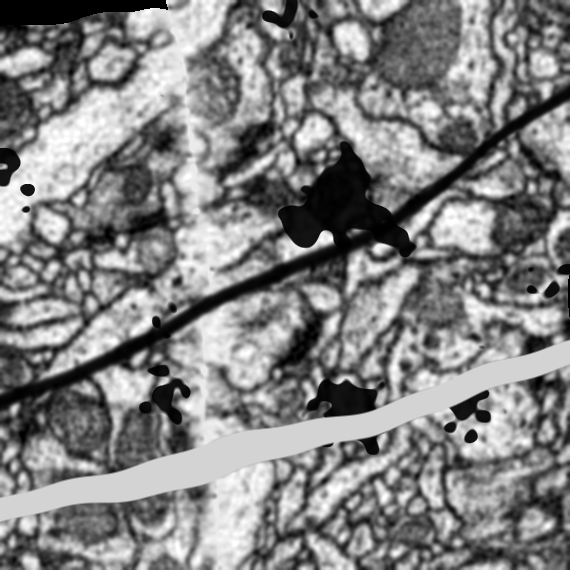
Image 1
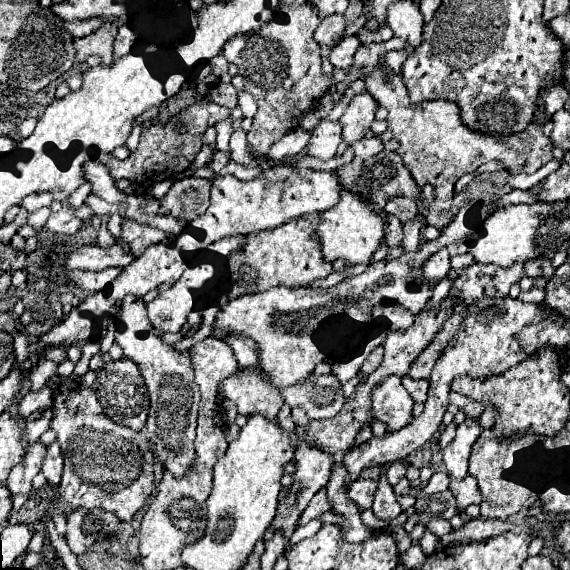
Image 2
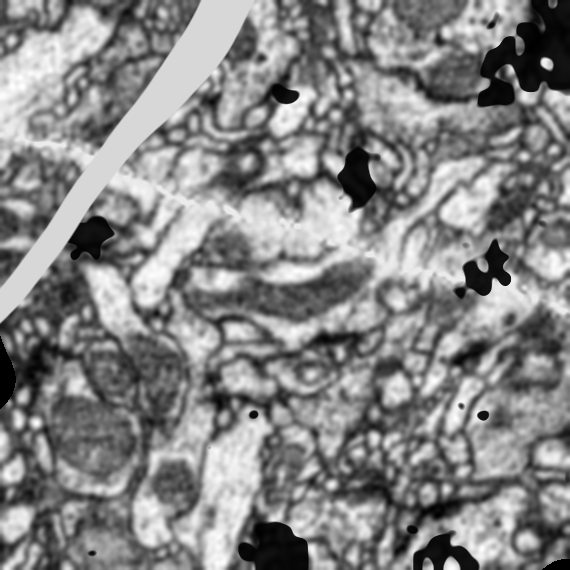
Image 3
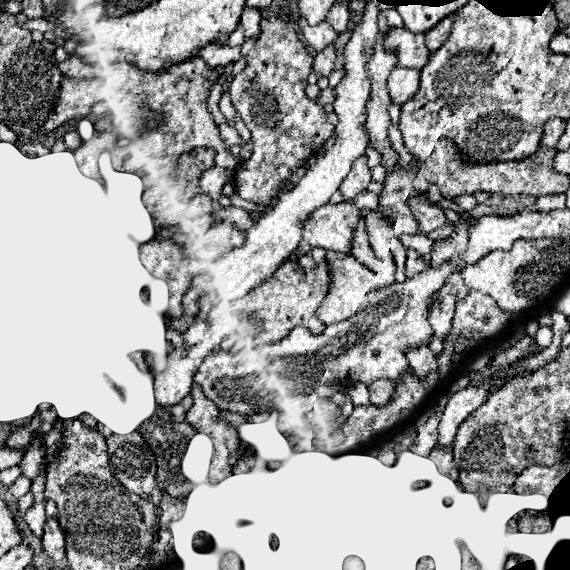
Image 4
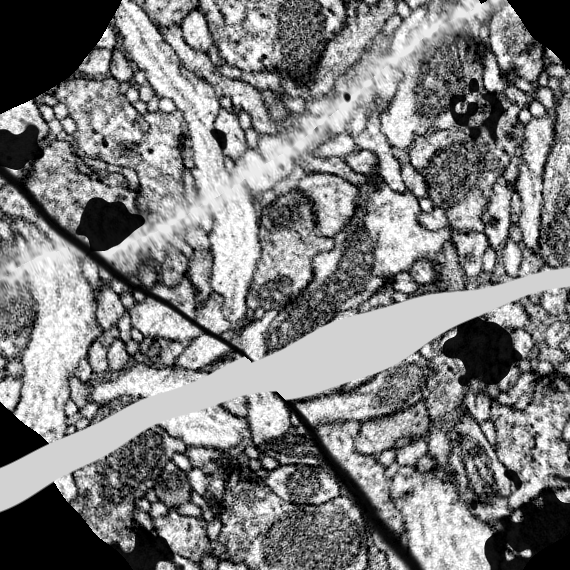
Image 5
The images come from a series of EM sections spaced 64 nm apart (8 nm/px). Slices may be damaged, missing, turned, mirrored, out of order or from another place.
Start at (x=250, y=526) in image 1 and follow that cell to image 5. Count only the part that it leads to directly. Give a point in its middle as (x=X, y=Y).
(x=451, y=551)

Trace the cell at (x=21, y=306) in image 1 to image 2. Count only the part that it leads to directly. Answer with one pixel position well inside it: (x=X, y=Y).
(x=92, y=258)

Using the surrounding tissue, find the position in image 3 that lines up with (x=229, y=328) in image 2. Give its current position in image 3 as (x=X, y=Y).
(x=213, y=302)

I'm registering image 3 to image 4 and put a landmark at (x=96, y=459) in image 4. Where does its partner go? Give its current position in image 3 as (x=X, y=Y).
(x=78, y=375)

